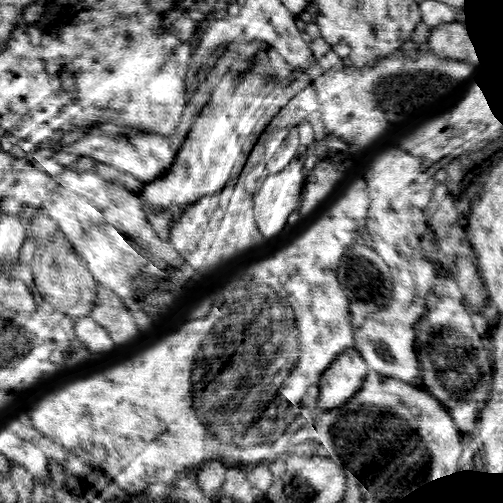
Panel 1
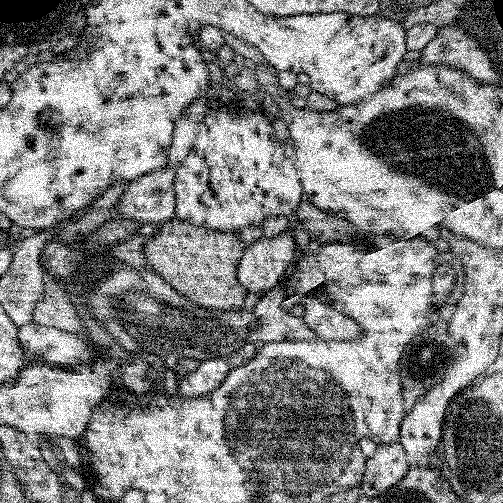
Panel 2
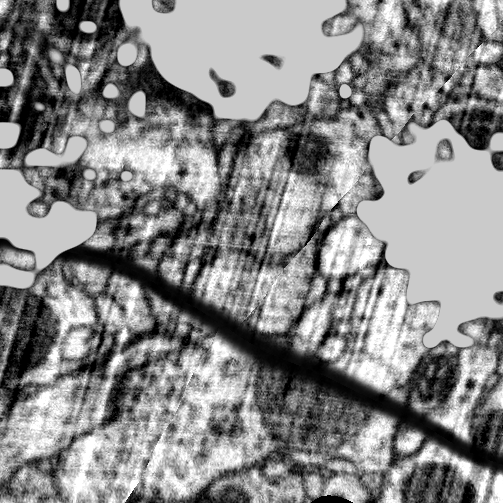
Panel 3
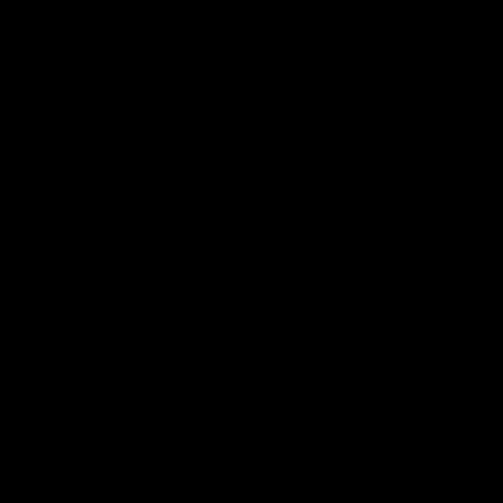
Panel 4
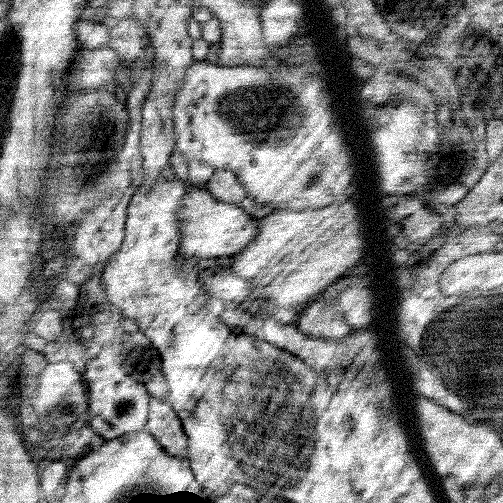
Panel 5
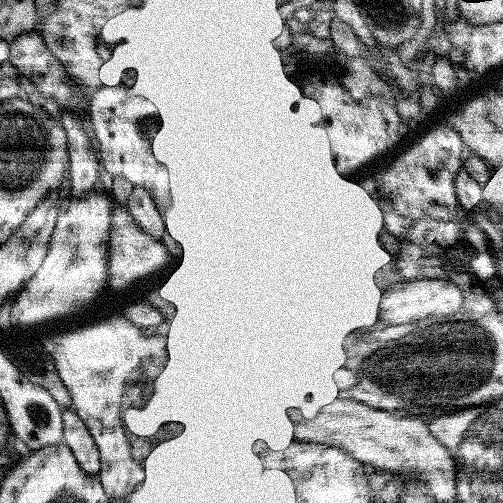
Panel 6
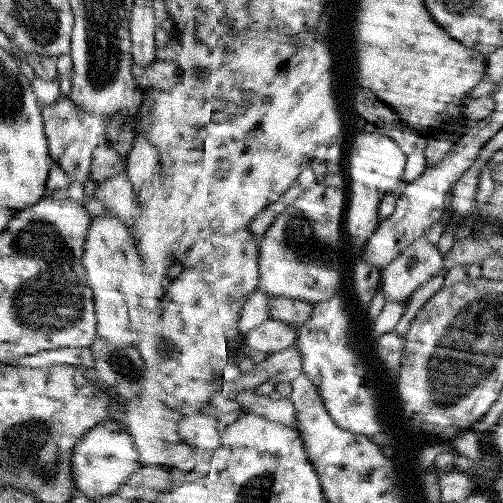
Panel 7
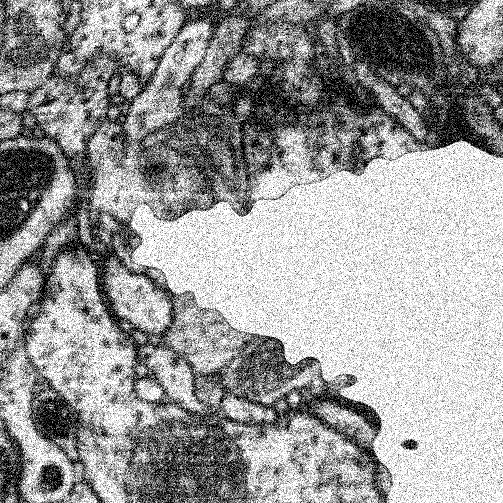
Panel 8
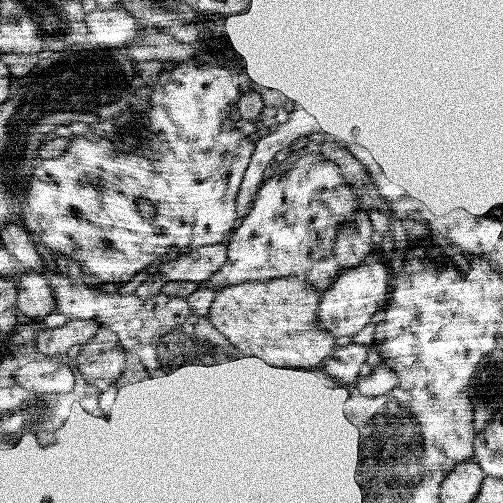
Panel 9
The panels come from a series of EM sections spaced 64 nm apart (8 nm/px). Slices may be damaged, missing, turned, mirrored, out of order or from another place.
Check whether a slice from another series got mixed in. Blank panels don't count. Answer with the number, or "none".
7

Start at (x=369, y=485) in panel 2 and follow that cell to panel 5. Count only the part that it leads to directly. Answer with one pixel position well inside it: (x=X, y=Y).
(x=161, y=425)

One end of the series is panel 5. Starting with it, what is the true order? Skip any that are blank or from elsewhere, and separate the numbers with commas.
5, 6, 3, 8, 1, 9, 2

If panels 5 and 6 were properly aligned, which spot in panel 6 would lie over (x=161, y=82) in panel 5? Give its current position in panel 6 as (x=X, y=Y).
(x=76, y=98)

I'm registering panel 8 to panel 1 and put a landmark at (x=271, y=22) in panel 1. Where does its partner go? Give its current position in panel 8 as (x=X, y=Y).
(x=153, y=110)

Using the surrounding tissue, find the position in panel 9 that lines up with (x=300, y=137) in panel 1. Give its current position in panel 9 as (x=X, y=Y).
(x=373, y=220)

